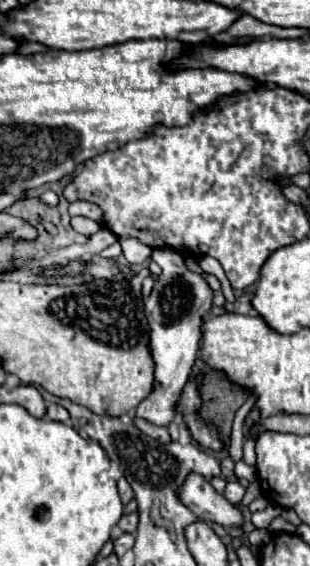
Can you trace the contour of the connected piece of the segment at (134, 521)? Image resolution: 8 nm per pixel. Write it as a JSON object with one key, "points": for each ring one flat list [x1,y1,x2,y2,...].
{"points":[[138,513,124,515,124,517,118,521,118,527,120,527,124,533,134,533,134,531,136,531,136,525,138,525]]}

